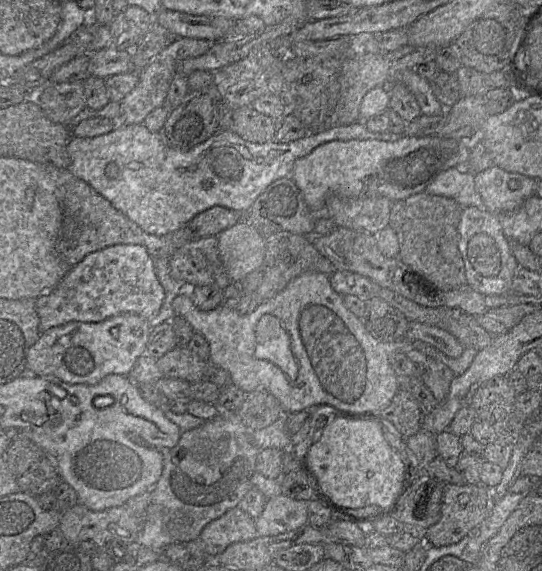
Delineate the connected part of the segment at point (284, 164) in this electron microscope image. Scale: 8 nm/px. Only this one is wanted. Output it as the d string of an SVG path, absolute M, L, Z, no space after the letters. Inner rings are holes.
M362 121L348 125L334 126L316 134L288 142L253 143L243 140L230 130L219 130L206 141L190 150L179 151L167 147L158 133L149 131L143 124L127 125L117 123L112 131L96 137L79 138L71 136L67 153L70 157L68 171L76 178L89 184L111 205L136 223L144 232L163 236L180 229L197 214L214 206L221 206L246 214L256 198L274 181L291 177L297 159L311 153L316 147L334 140L352 139L391 141L399 136L392 133L372 133Z

